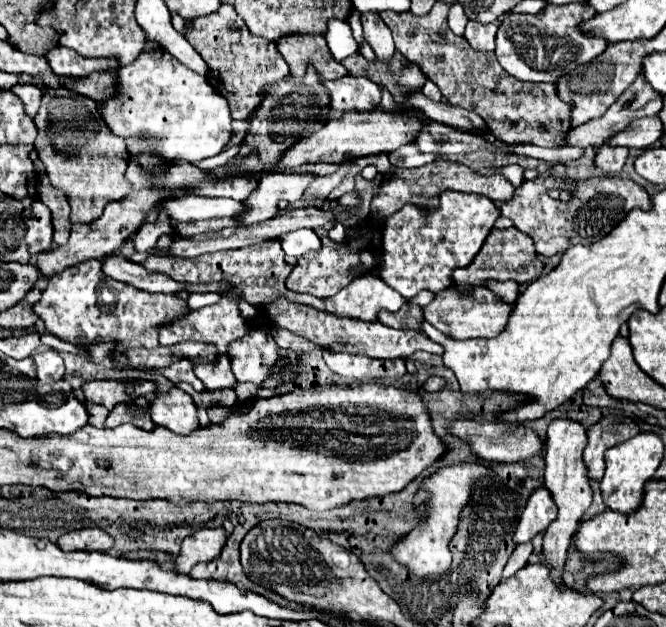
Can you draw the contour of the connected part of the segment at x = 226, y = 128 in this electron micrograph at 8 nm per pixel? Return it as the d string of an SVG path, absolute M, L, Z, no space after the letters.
M166 50L144 52L124 68L118 68L116 94L102 106L108 128L126 140L130 154L154 152L166 160L200 162L218 156L230 144L232 114L208 78L182 66Z

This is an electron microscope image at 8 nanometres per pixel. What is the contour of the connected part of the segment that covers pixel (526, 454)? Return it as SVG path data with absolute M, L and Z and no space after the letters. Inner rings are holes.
M452 420L448 426L448 434L466 442L480 460L496 462L496 464L512 464L512 462L526 462L530 456L536 456L544 450L544 440L528 426L522 428L506 428L506 424L498 422L478 422L478 420Z

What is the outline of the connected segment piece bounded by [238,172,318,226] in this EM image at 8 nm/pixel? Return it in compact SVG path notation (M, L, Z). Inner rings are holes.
M270 172L266 176L262 176L254 196L250 196L246 200L246 204L254 204L254 208L250 208L250 212L246 212L246 216L238 216L242 226L250 226L256 222L264 222L270 220L276 214L276 200L288 200L294 202L298 200L306 186L316 180L316 174L276 174Z

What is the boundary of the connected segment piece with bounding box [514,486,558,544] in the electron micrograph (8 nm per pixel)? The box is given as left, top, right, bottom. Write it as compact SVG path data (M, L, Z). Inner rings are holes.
M546 486L536 488L528 502L526 508L520 514L520 520L516 524L516 532L514 532L514 542L522 544L522 542L530 542L536 534L544 532L548 528L548 524L556 518L556 504L552 500L552 494Z

